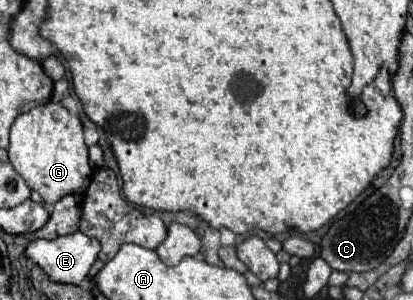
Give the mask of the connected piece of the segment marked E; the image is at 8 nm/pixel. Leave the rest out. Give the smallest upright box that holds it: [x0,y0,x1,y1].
[26,232,100,284]

